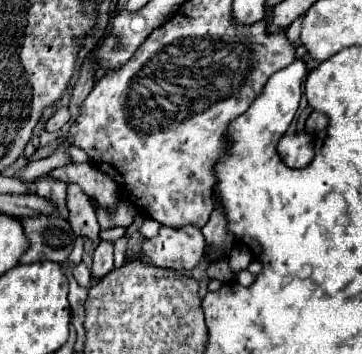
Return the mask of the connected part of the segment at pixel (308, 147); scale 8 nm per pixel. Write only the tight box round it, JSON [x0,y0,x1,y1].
[278,133,314,169]

